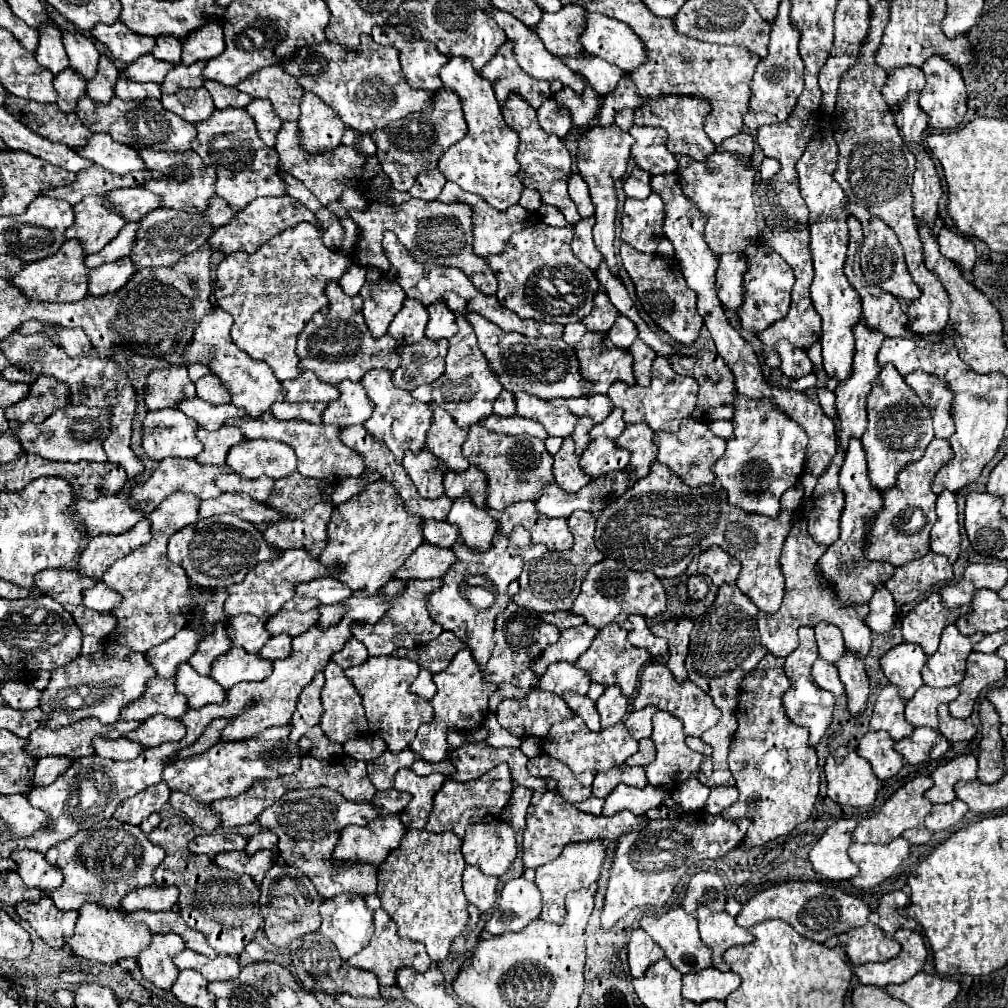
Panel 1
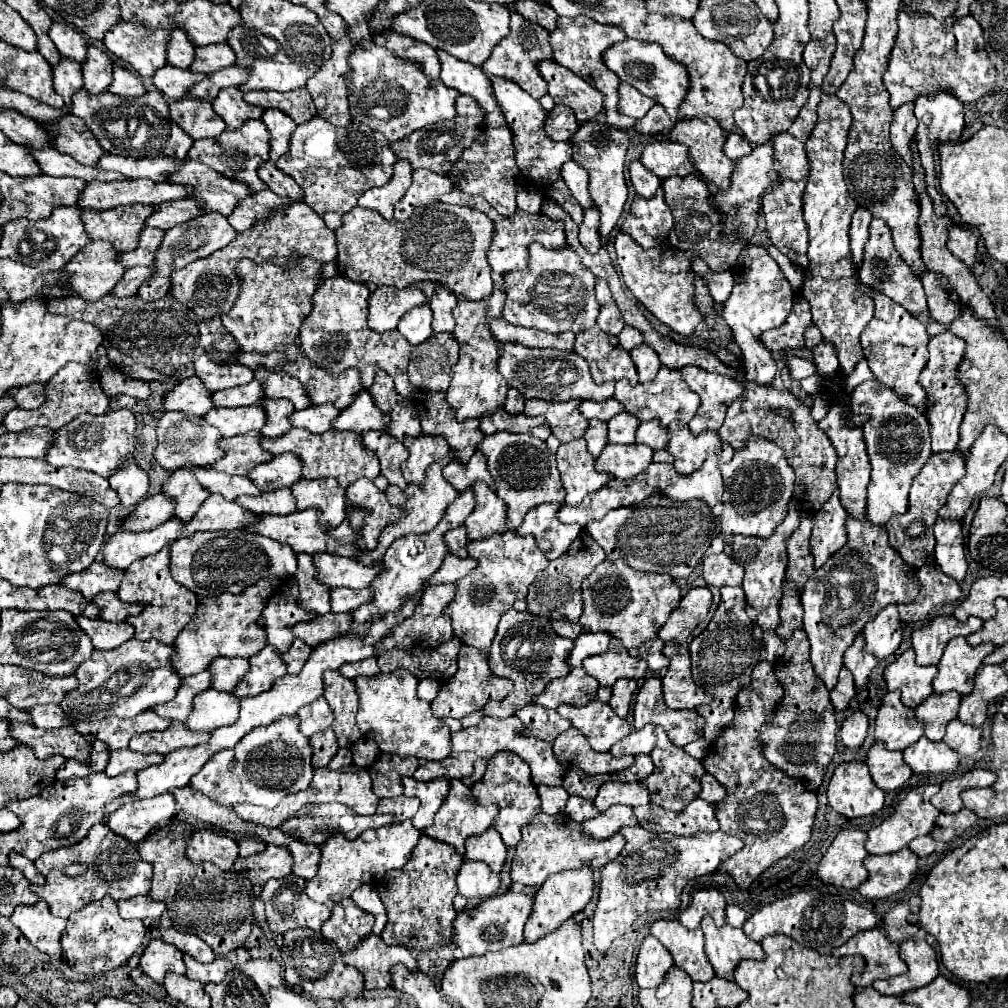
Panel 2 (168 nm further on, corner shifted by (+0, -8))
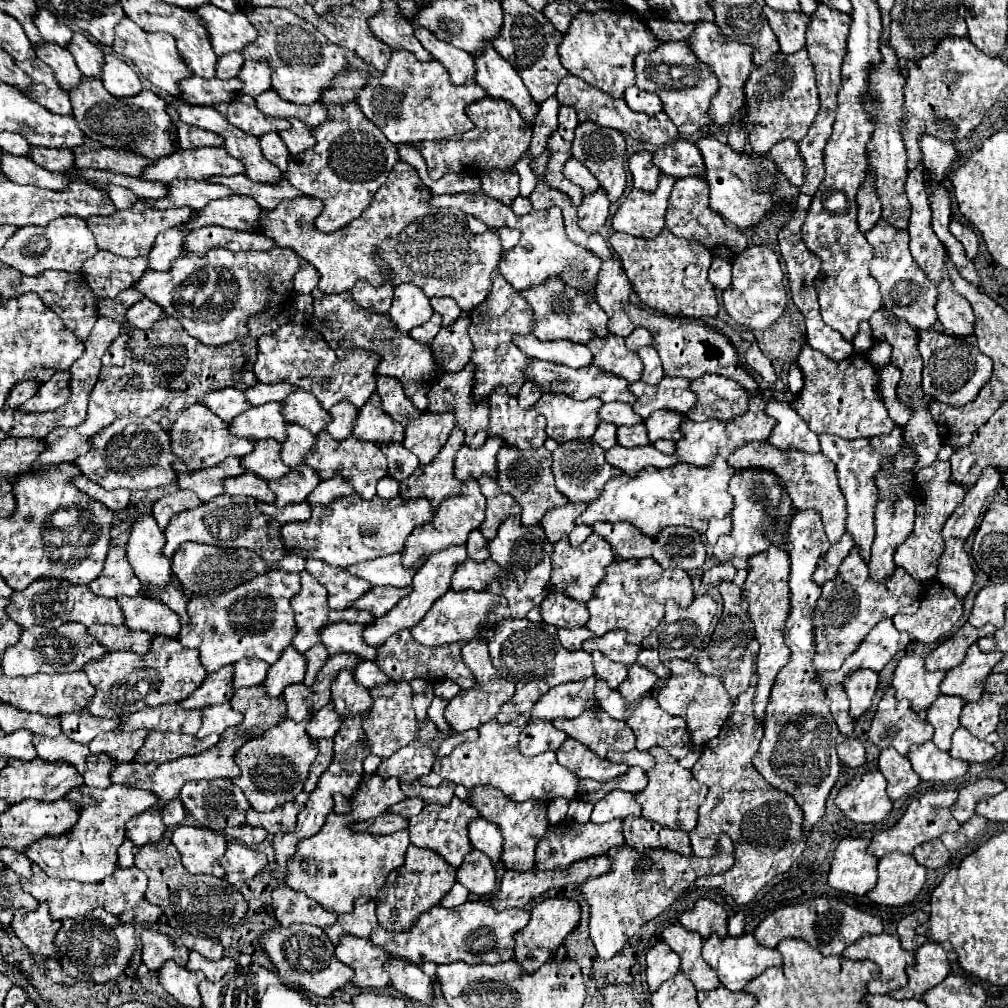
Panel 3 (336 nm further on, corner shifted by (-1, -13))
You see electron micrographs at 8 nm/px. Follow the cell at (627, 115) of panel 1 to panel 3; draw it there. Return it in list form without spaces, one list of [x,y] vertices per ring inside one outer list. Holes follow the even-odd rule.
[[[603,9],[597,13],[581,11],[579,17],[571,19],[571,25],[559,45],[559,55],[571,75],[581,77],[591,87],[597,87],[617,99],[623,97],[627,87],[635,85],[635,57],[643,51],[653,51],[655,47],[659,47],[659,41],[655,35],[651,35],[651,29],[639,17]]]

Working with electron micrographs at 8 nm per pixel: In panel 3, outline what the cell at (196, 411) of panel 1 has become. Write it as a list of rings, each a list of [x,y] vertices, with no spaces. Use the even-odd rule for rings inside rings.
[[[265,403],[261,407],[251,407],[247,413],[235,417],[231,423],[231,433],[247,435],[253,439],[275,439],[283,443],[287,439],[285,419],[281,415],[281,403]]]

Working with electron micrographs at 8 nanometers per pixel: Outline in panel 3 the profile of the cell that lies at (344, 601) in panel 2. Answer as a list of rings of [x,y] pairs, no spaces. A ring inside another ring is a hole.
[[[411,585],[397,589],[397,587],[375,587],[371,589],[371,593],[365,593],[363,597],[359,597],[359,601],[355,601],[355,609],[367,609],[371,613],[375,613],[375,617],[385,615],[387,611],[391,611],[405,595],[411,593]]]

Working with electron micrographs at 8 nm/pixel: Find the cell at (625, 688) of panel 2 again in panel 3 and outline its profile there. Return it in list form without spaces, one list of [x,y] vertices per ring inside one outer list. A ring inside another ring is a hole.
[[[633,663],[629,667],[627,679],[619,685],[619,693],[623,693],[627,703],[635,703],[637,699],[641,699],[643,695],[647,695],[651,691],[655,681],[657,681],[657,675],[653,671],[645,669],[639,663]]]

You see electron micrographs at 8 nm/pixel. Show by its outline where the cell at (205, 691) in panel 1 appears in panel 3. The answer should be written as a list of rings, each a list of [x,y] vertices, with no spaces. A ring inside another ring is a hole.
[[[229,703],[223,705],[211,705],[203,709],[203,727],[199,729],[197,737],[207,737],[211,733],[221,735],[225,729],[235,727],[243,721],[243,715],[235,709],[231,709]]]

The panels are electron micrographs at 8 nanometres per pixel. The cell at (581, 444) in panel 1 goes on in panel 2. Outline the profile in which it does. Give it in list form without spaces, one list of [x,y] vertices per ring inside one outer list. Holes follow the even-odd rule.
[[[590,420],[590,426],[584,434],[584,440],[588,444],[588,452],[596,458],[602,448],[606,446],[606,422],[600,422],[600,420]]]

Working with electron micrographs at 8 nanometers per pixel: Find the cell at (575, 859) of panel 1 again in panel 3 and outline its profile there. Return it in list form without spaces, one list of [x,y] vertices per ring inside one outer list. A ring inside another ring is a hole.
[[[561,897],[545,899],[543,903],[537,903],[531,909],[531,921],[527,923],[525,929],[515,933],[515,961],[523,967],[525,973],[529,973],[529,975],[535,973],[543,963],[547,963],[557,953],[557,949],[563,945],[565,937],[577,927],[579,915],[581,915],[579,905],[573,901],[561,899]]]

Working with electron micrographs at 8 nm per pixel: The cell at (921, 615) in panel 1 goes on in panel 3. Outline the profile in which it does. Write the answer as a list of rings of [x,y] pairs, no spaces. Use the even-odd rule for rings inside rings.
[[[965,623],[955,635],[951,635],[949,639],[945,639],[933,653],[929,653],[929,657],[925,659],[925,665],[929,671],[949,671],[957,665],[961,665],[967,649],[977,643],[981,637],[993,635],[995,627],[993,625],[985,625],[985,627],[973,627],[971,623]]]

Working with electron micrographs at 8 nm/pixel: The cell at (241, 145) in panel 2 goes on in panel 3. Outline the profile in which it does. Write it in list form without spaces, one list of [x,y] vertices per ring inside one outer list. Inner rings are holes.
[[[267,133],[261,137],[261,149],[265,159],[277,165],[283,172],[286,171],[288,163],[291,159],[291,153],[287,149],[287,145],[283,143],[283,139],[279,137],[279,133]]]

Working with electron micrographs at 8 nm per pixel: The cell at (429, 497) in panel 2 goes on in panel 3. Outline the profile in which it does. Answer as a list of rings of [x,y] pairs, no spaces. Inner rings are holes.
[[[455,427],[443,445],[443,449],[435,455],[435,459],[427,465],[419,465],[415,473],[411,473],[405,481],[401,481],[401,497],[425,497],[431,501],[433,509],[449,497],[459,493],[461,483],[455,479],[453,473],[453,457],[465,443],[463,429]]]

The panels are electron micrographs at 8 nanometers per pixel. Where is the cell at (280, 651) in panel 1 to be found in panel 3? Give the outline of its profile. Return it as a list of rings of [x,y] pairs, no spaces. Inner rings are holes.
[[[319,643],[319,645],[311,647],[311,649],[305,653],[305,657],[307,657],[307,675],[305,675],[303,685],[311,687],[311,685],[315,683],[315,679],[317,679],[319,669],[321,669],[321,667],[325,665],[325,661],[329,659],[329,653],[327,653],[327,647],[325,647],[323,643]]]

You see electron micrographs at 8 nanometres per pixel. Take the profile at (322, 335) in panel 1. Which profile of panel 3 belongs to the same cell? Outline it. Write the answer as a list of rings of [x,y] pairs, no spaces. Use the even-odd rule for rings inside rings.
[[[349,293],[339,295],[323,295],[321,299],[313,301],[313,317],[311,325],[323,333],[325,341],[331,347],[341,349],[365,349],[375,351],[381,355],[381,363],[377,367],[377,375],[389,375],[403,383],[403,389],[407,397],[413,401],[413,405],[423,411],[427,409],[427,393],[435,381],[445,373],[443,367],[437,365],[431,347],[427,343],[419,343],[409,337],[409,333],[397,331],[395,323],[389,319],[389,315],[379,315],[373,311],[363,309],[357,305]]]

